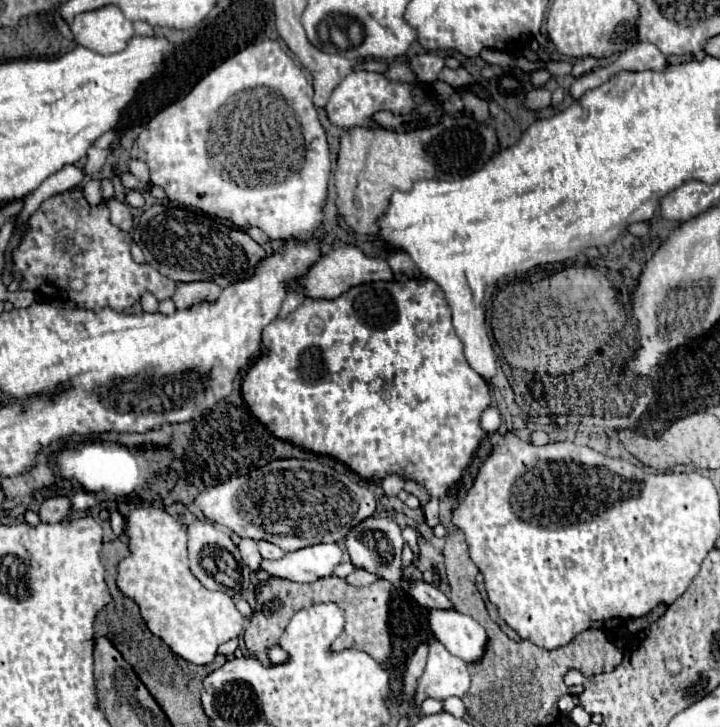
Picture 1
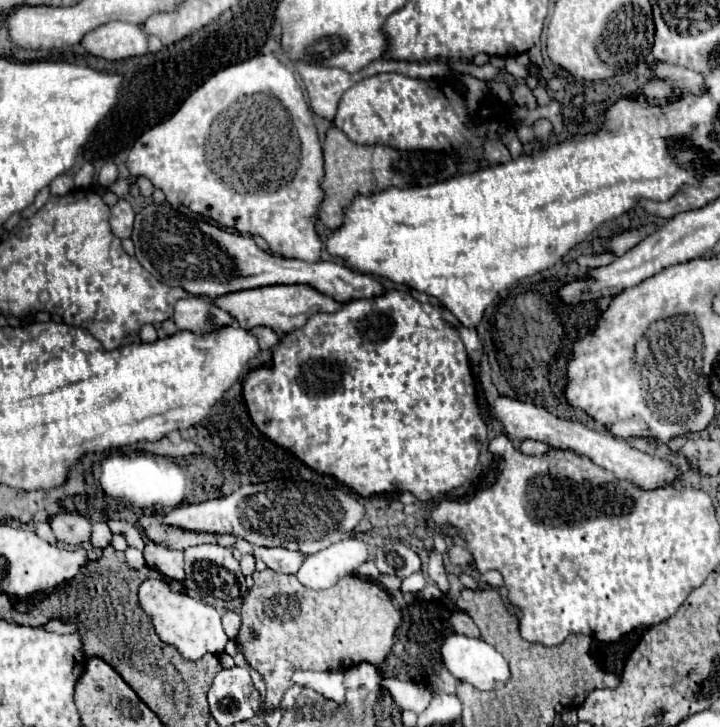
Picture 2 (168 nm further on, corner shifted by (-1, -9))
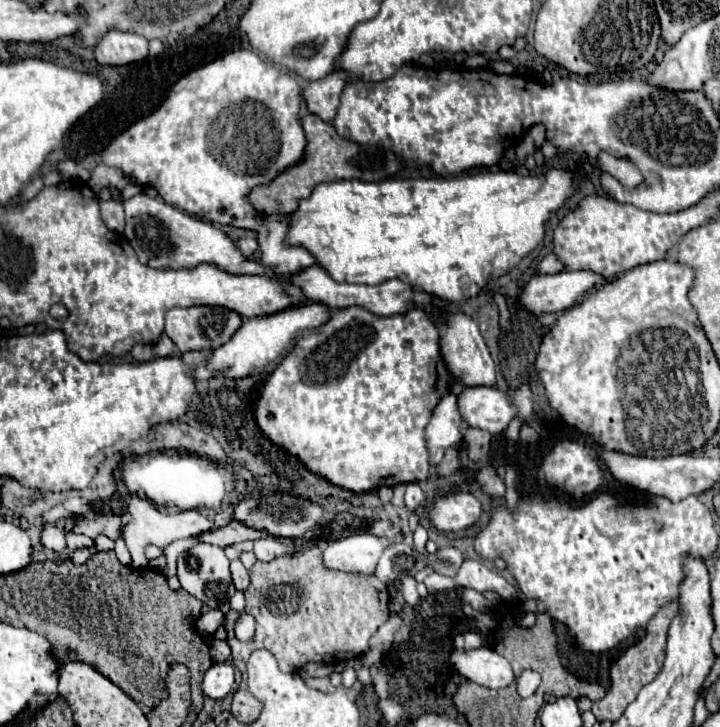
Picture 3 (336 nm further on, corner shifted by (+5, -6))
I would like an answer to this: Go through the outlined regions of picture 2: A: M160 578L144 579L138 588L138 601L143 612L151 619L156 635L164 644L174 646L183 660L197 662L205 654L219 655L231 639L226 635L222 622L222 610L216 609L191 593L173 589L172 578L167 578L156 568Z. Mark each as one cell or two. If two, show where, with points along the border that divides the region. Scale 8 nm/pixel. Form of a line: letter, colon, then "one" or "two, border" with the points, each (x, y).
A: one

